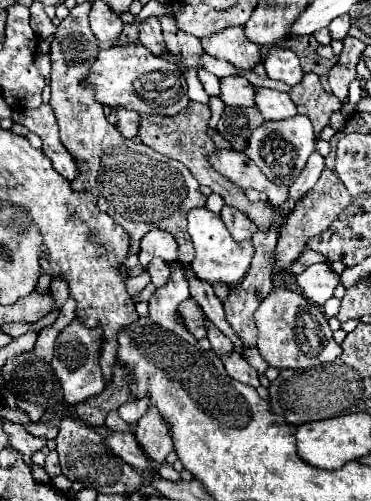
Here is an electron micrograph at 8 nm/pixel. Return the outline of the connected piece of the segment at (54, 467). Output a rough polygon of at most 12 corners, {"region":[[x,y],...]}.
{"region":[[52,450],[46,456],[44,470],[50,476],[60,474],[58,452]]}

